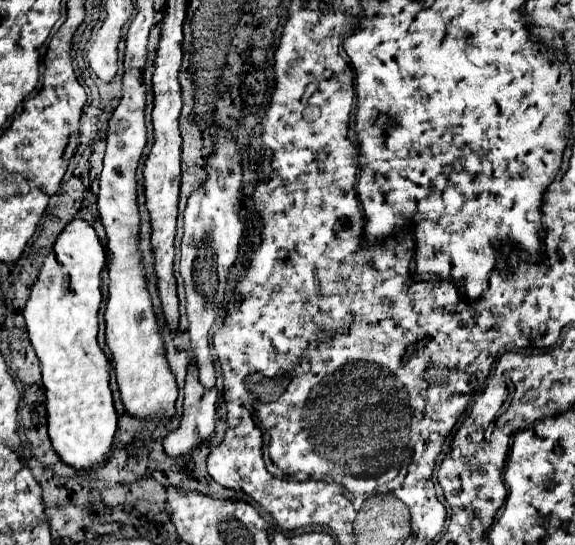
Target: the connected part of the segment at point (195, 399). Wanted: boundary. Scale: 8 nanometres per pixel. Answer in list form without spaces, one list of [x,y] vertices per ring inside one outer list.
[[[197,365],[187,367],[183,417],[175,431],[163,439],[165,453],[171,457],[191,453],[201,441],[213,435],[215,429],[215,409],[217,409],[217,387],[203,389],[199,383]]]

